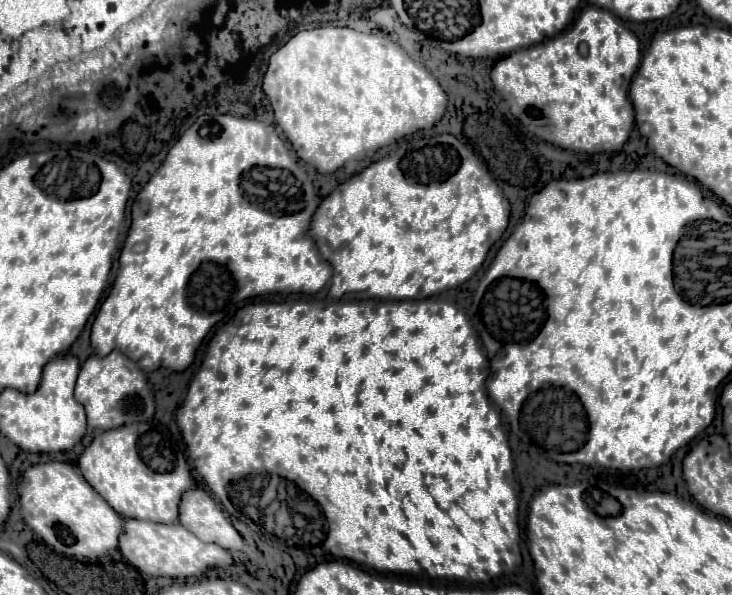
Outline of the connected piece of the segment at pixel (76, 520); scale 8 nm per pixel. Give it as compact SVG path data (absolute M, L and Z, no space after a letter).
M51 461L29 467L23 473L19 503L25 523L59 555L89 561L107 557L119 547L123 517L107 505L71 463Z

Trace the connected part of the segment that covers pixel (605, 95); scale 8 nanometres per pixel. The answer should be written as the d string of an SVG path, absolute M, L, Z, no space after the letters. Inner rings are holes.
M585 7L567 33L497 61L491 81L519 123L539 139L575 153L613 153L623 149L635 123L629 85L641 51L635 34L613 13ZM581 43L587 43L587 55L579 53Z

